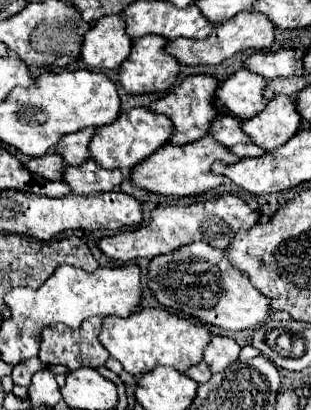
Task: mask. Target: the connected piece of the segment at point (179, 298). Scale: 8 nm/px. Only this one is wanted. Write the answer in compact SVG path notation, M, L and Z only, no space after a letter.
M192 243L184 245L168 255L158 255L150 261L150 273L148 273L148 285L154 293L154 297L168 309L174 309L184 315L194 315L202 323L222 327L226 331L242 331L242 329L254 329L266 323L268 313L270 313L270 299L264 297L250 281L246 273L240 273L228 259L226 251L212 249L210 245L204 243Z

